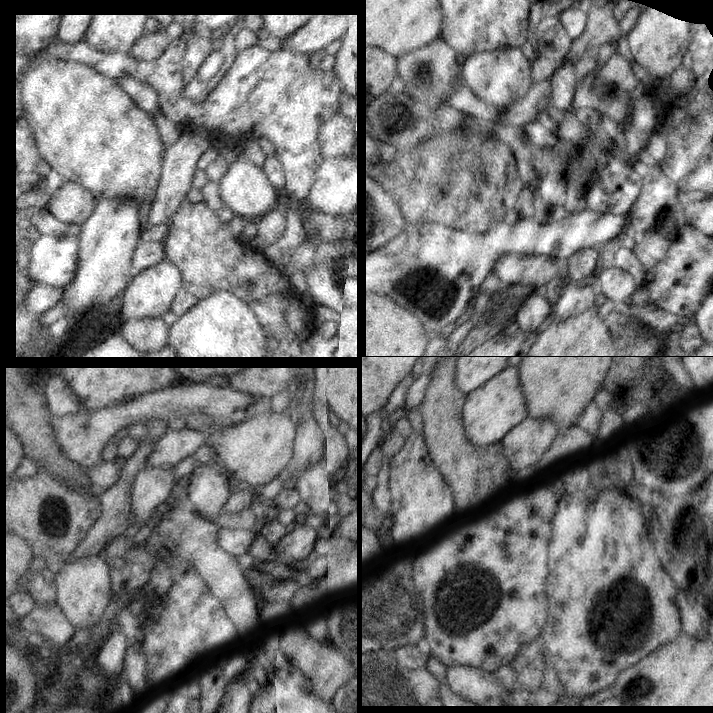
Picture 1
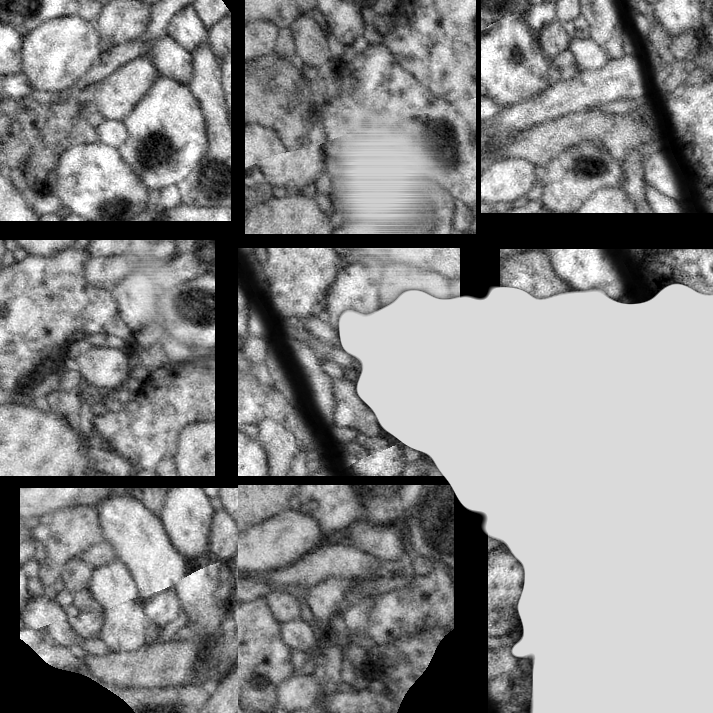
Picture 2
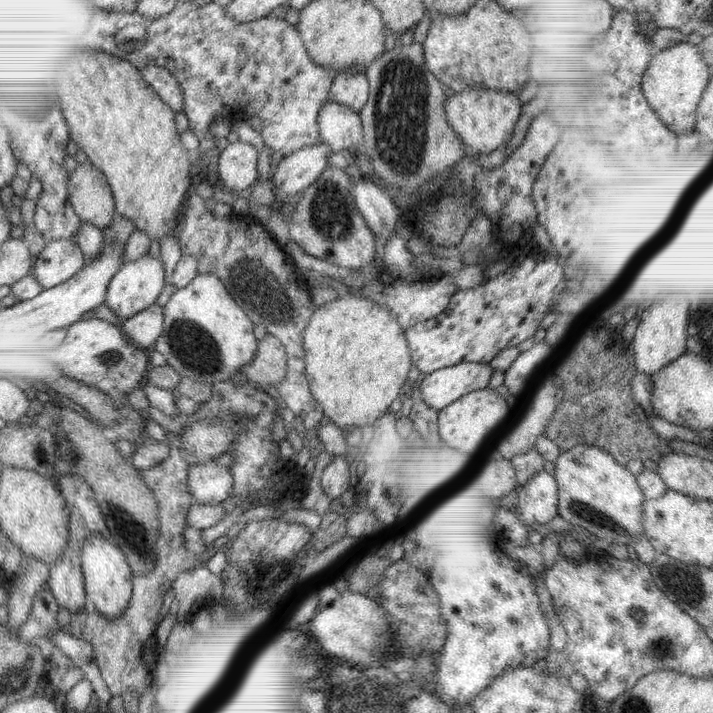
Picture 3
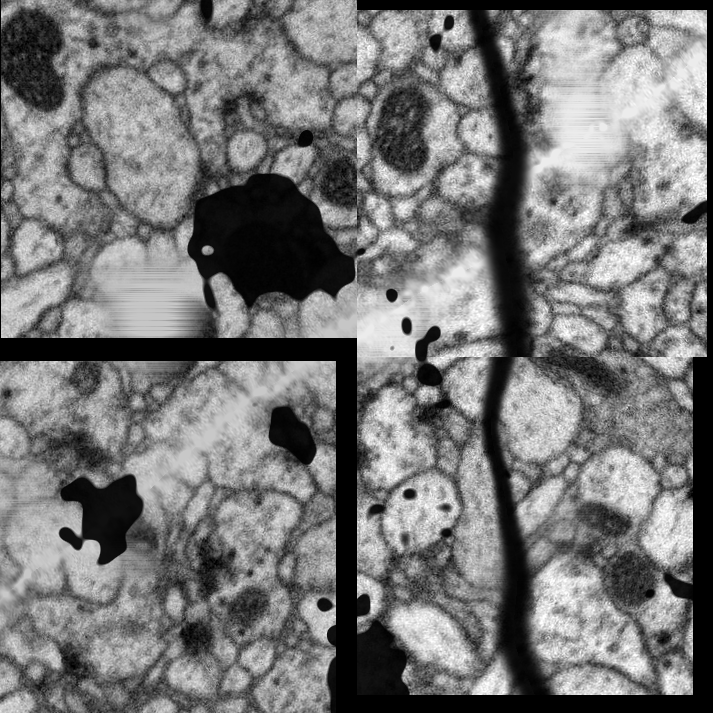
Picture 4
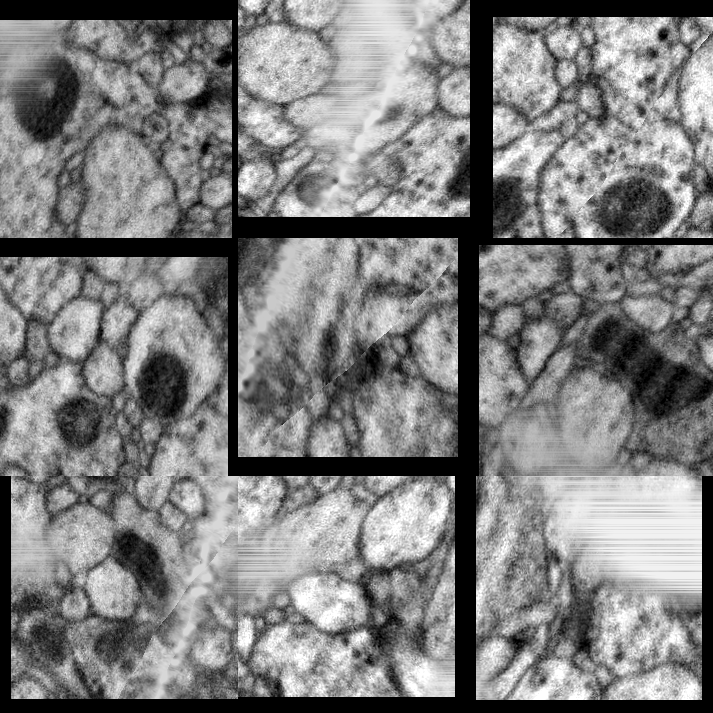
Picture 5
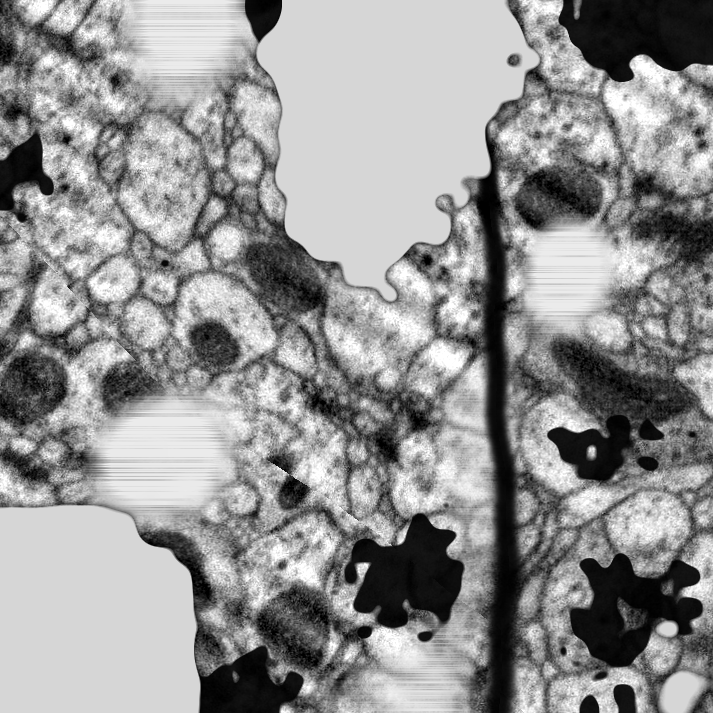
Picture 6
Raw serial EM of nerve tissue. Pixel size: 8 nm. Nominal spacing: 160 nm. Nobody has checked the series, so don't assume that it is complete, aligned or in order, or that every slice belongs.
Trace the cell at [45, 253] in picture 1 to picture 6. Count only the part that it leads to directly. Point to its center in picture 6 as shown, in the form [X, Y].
[61, 302]

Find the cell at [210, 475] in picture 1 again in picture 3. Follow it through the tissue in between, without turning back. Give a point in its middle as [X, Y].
[213, 482]

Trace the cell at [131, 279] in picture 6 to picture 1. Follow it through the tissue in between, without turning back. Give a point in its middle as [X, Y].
[153, 291]

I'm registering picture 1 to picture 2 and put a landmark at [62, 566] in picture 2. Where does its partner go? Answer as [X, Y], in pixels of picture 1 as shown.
[34, 217]

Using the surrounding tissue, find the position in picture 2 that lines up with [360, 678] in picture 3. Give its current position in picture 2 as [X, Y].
[416, 502]

